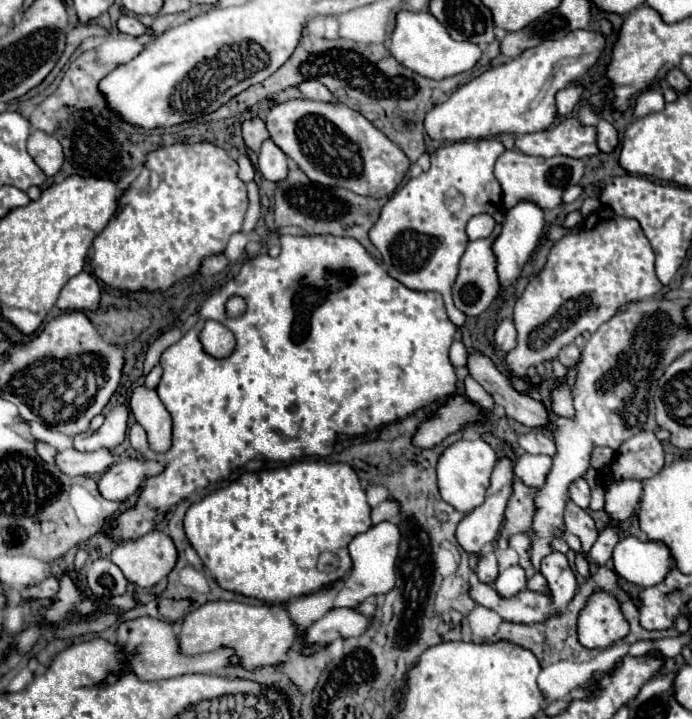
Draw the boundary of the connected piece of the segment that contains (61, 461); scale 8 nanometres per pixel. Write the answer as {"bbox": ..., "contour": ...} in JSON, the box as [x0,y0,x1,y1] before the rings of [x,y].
{"bbox":[57,448,117,476],"contour":[[[73,448],[63,450],[57,454],[57,466],[67,474],[67,476],[93,476],[105,472],[117,458],[107,450],[95,450],[95,452],[77,452]]]}

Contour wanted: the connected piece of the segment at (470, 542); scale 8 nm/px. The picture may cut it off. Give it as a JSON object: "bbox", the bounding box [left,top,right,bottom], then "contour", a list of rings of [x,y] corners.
{"bbox":[457,456,513,552],"contour":[[[503,456],[497,460],[495,468],[493,468],[493,474],[491,474],[491,486],[487,488],[487,496],[485,496],[485,502],[477,508],[473,508],[469,514],[465,514],[465,518],[459,522],[457,526],[457,542],[461,544],[463,550],[467,552],[481,552],[489,542],[495,540],[499,528],[501,528],[501,522],[503,522],[503,512],[505,512],[505,506],[513,494],[513,460]]]}

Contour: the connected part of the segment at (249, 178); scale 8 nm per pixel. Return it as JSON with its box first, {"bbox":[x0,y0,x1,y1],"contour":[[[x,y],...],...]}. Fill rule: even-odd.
{"bbox":[239,156,255,182],"contour":[[[239,156],[239,178],[243,182],[253,182],[255,180],[255,168],[247,156]]]}

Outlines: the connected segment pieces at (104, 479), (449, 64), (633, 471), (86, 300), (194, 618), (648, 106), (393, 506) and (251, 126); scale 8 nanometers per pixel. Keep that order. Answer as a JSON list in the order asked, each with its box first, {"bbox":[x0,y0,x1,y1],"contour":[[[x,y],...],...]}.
[{"bbox":[97,458,161,502],"contour":[[[143,458],[119,460],[99,478],[97,488],[105,500],[123,502],[141,488],[145,478],[155,476],[157,472],[161,472],[161,464],[157,462],[149,462]]]},{"bbox":[391,10,481,80],"contour":[[[403,10],[397,14],[397,26],[391,36],[391,54],[405,68],[431,80],[443,80],[459,72],[471,70],[481,58],[481,48],[473,42],[453,40],[449,32],[445,30],[445,26],[429,12],[405,12]]]},{"bbox":[603,432,663,478],"contour":[[[639,432],[631,436],[615,452],[613,462],[603,470],[615,478],[653,478],[663,468],[663,448],[653,432]]]},{"bbox":[57,272,101,312],"contour":[[[81,272],[63,286],[57,298],[57,308],[61,312],[83,312],[83,310],[97,312],[99,300],[101,300],[101,288],[97,280],[91,274]]]},{"bbox":[179,602,295,672],"contour":[[[207,602],[189,612],[179,626],[179,652],[185,656],[231,648],[239,658],[239,666],[255,672],[277,664],[295,640],[295,628],[283,606],[249,606],[241,602]]]},{"bbox":[635,90,665,118],"contour":[[[647,90],[637,98],[635,104],[635,118],[647,116],[649,112],[661,112],[665,108],[665,98],[661,90]]]},{"bbox":[371,498,401,524],"contour":[[[387,498],[379,506],[373,508],[371,520],[373,520],[373,524],[379,524],[383,520],[397,520],[399,514],[401,514],[401,504],[397,500],[393,500],[393,498]]]},{"bbox":[243,118,269,152],"contour":[[[253,118],[249,122],[243,122],[243,140],[249,150],[259,152],[261,144],[269,140],[269,132],[265,128],[265,122],[261,118]]]}]

